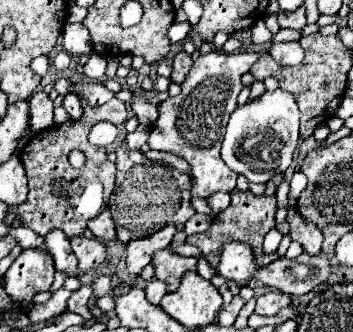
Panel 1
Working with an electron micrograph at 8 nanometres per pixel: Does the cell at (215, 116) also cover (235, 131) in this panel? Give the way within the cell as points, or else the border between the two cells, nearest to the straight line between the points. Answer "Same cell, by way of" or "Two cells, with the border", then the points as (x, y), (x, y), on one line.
Two cells, with the border (239, 106), (232, 112), (228, 120), (220, 150), (222, 160), (224, 160), (226, 166), (229, 166), (239, 175)

